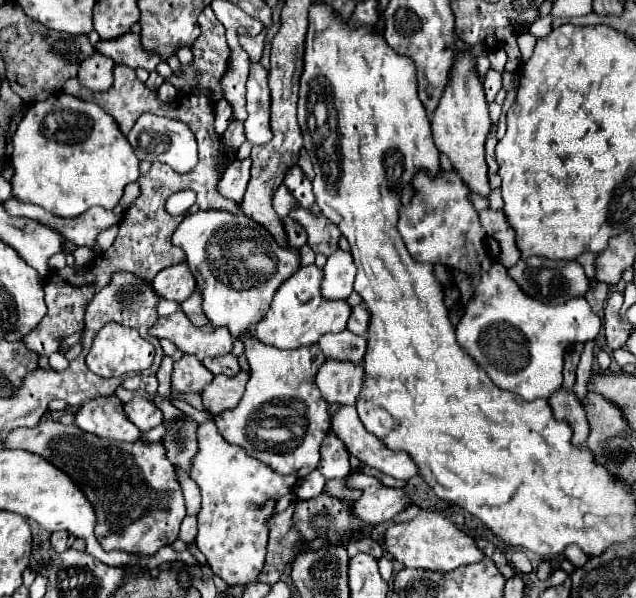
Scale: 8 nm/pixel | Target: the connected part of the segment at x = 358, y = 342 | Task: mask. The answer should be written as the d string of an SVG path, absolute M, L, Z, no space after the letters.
M342 330L332 336L322 336L318 340L318 346L326 358L348 360L354 364L360 364L366 354L366 338L356 336L350 330Z

